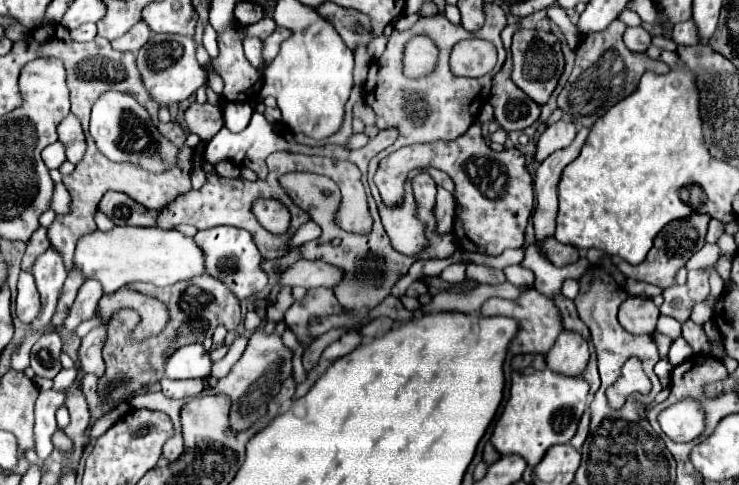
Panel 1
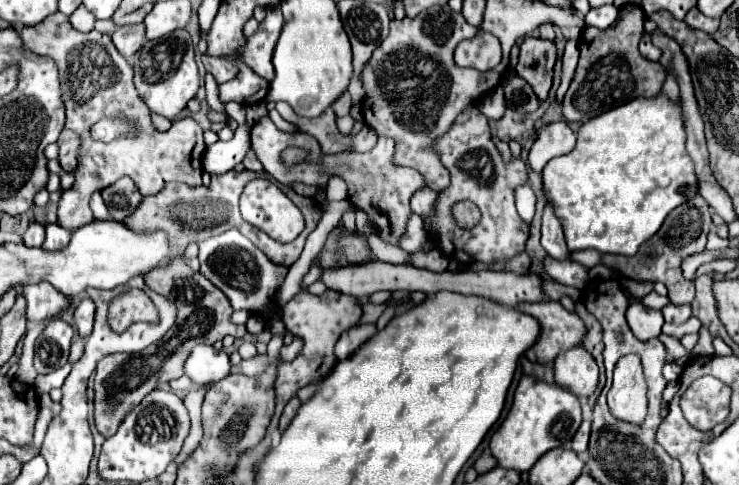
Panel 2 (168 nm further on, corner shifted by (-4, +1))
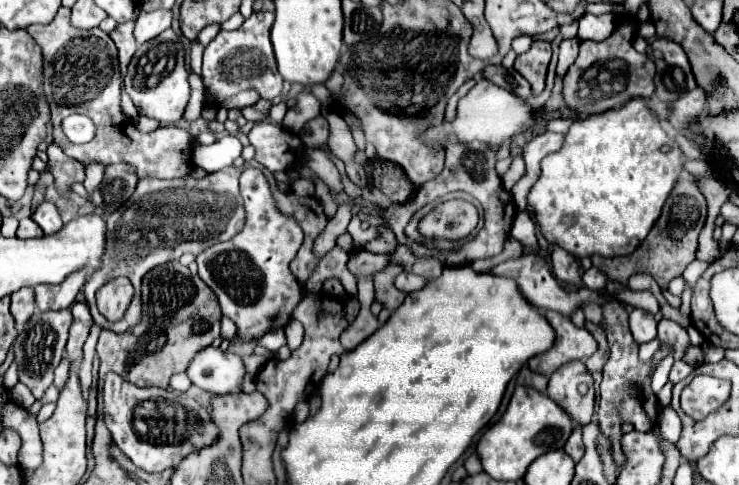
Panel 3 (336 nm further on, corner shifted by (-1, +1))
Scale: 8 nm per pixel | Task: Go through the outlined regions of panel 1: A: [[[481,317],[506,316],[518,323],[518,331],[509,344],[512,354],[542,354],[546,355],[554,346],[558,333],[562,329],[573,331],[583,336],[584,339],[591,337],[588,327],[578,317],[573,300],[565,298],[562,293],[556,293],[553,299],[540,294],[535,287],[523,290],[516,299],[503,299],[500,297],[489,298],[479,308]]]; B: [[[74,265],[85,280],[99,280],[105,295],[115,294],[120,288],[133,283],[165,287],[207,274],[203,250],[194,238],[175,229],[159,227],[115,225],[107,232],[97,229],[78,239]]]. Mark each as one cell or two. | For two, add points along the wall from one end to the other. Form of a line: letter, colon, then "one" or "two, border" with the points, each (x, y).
A: two, border (553, 299), (552, 301), (558, 310), (563, 328)
B: one

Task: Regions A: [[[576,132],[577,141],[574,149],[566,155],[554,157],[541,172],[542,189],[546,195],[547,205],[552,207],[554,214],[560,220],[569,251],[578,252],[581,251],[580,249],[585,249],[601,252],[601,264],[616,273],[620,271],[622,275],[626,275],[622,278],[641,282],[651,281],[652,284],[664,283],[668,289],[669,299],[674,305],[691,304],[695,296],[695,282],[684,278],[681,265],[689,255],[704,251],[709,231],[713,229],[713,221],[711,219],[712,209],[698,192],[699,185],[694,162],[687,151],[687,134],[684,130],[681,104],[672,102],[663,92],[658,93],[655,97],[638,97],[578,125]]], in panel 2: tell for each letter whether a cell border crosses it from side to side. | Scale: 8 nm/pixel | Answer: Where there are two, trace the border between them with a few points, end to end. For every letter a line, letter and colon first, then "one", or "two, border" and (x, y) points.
A: two, border (698, 194), (675, 207), (661, 222), (655, 233), (632, 255), (601, 254)

